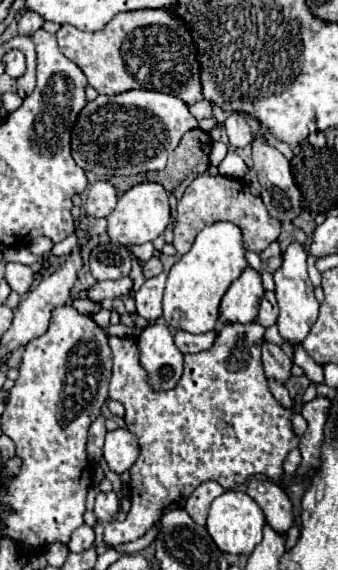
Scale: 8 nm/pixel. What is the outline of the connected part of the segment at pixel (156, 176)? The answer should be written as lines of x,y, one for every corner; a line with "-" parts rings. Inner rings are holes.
201,129
187,131
183,135
179,147
169,155
167,167
163,171
139,173
139,175
129,175
129,177
111,177
111,183
115,185
119,197
125,191
129,191
133,185
143,183
143,181
157,181
171,193
187,177
197,177
207,171
211,143
213,141
211,141
209,133
205,133

